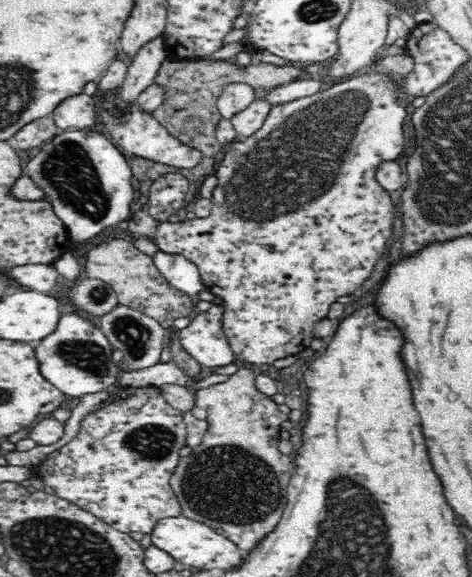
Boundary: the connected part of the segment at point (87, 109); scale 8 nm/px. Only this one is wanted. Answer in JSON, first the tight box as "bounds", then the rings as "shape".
{"bounds":[51,93,99,131],"shape":[[[84,93],[61,102],[51,116],[62,131],[93,128],[99,119],[92,96],[87,96]]]}

